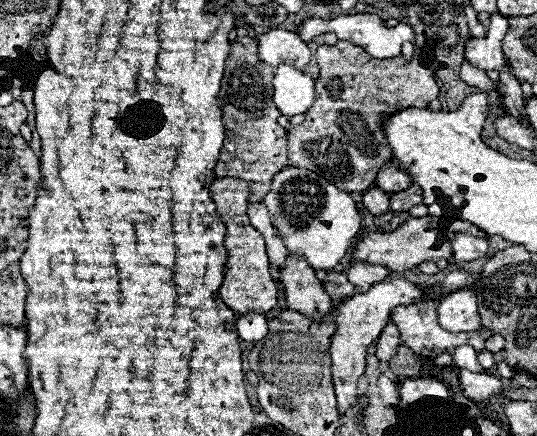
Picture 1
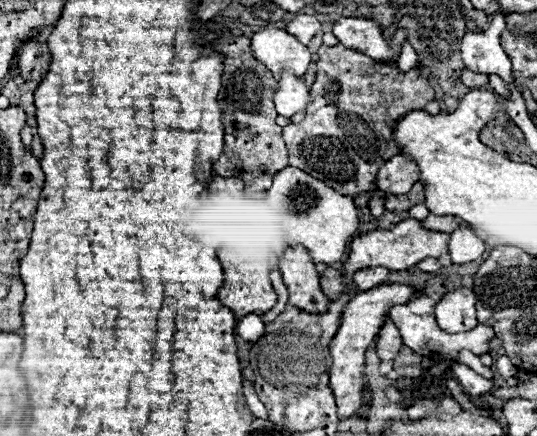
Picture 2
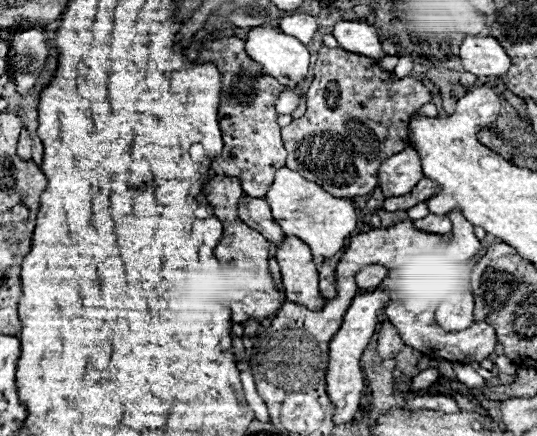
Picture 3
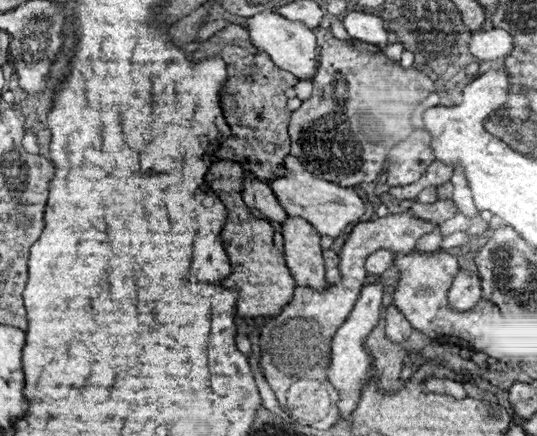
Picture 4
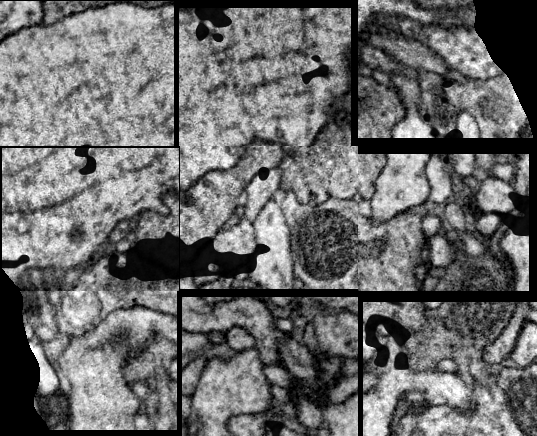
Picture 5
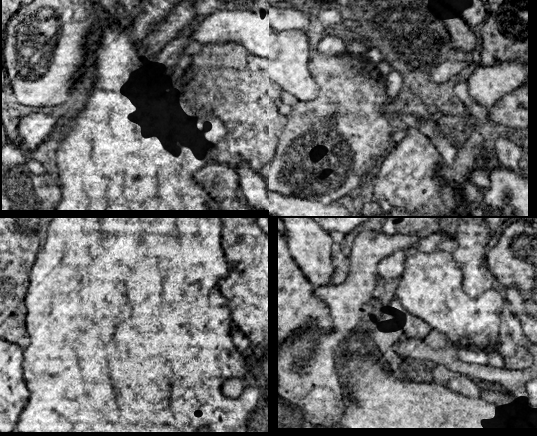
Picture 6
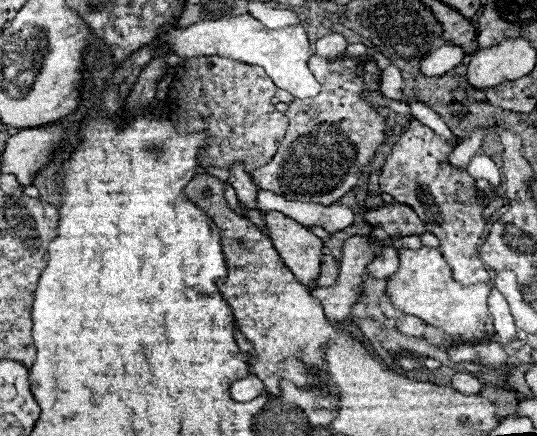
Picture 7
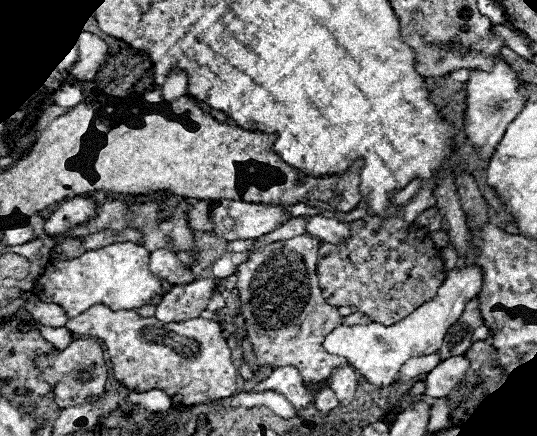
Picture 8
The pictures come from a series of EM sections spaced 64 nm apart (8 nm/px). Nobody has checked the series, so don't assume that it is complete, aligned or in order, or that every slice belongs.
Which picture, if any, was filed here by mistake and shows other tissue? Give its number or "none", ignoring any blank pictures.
none

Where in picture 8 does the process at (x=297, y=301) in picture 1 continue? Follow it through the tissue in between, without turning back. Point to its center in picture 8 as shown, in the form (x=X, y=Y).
(x=235, y=219)

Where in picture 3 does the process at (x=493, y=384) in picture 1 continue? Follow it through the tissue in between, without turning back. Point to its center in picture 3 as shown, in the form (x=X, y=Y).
(x=468, y=376)

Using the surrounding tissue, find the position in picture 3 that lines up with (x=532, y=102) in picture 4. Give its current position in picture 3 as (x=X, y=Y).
(x=524, y=116)

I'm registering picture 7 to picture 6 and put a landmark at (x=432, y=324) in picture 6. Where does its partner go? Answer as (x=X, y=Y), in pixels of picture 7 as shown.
(x=427, y=322)

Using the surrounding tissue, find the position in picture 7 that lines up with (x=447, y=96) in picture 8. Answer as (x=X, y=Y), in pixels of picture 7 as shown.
(x=58, y=191)

